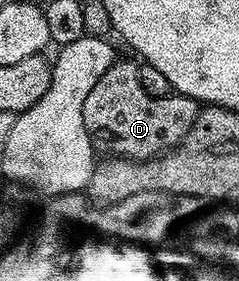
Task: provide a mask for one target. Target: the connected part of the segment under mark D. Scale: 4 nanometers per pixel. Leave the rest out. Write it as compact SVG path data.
M117 59L110 71L94 83L90 95L86 95L82 115L86 119L86 131L101 150L108 149L104 151L117 157L149 161L173 149L188 134L201 106L192 97L150 95L150 91L142 87L140 65L132 61Z

